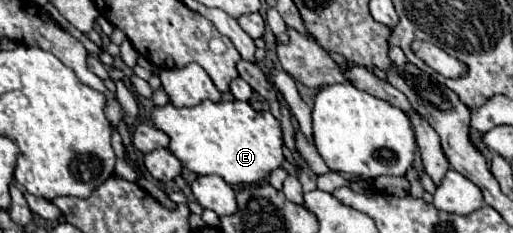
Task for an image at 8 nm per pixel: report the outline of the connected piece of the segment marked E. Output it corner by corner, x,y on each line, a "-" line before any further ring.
203,101
197,107
175,107
167,103
153,107
151,123
155,129
169,135
167,149
187,165
187,169
197,175
219,175
229,185
263,181
285,161
279,121
269,111
255,111
243,101

